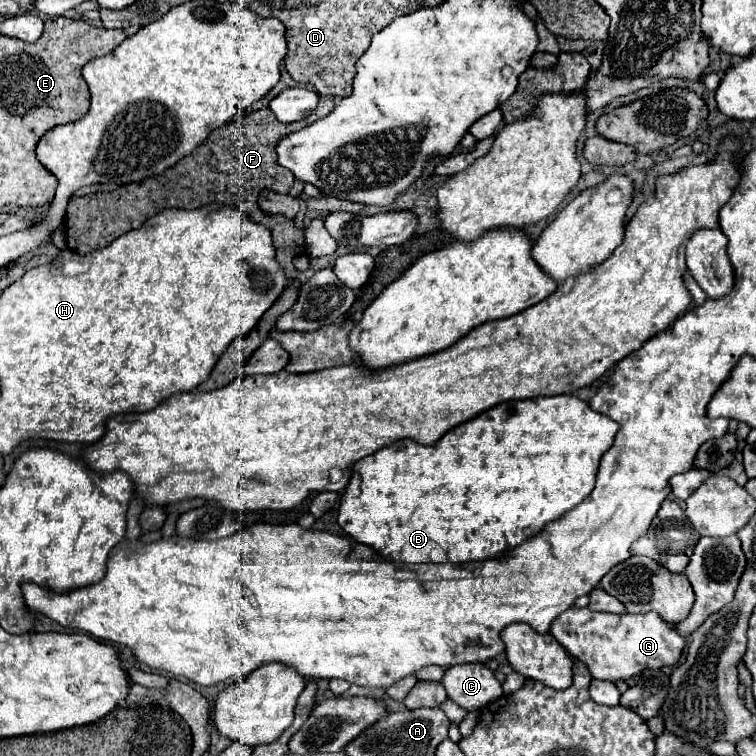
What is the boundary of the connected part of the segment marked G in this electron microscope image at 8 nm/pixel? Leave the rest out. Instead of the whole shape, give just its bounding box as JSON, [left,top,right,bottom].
[551,608,687,682]

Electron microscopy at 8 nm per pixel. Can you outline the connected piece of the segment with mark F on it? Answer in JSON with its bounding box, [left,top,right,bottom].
[65,108,307,256]

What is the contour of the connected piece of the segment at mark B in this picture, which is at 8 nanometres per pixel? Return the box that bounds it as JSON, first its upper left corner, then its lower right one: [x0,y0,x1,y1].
[337,394,619,564]

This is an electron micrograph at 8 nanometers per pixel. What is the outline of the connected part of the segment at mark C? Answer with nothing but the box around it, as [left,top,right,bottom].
[441,664,503,712]

